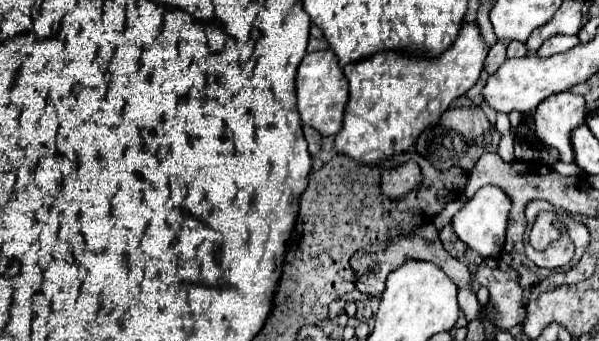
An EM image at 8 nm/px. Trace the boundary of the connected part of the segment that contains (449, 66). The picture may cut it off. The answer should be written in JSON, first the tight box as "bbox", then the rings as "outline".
{"bbox":[335,23,487,163],"outline":[[[463,23],[457,41],[449,47],[449,51],[441,53],[437,59],[421,55],[409,57],[397,53],[381,53],[359,63],[347,65],[343,71],[349,81],[349,101],[343,115],[343,127],[335,135],[335,149],[341,155],[355,159],[357,163],[383,163],[399,153],[405,153],[409,147],[413,147],[421,131],[437,123],[437,119],[447,111],[447,107],[477,83],[485,57],[487,47],[479,35],[479,27],[473,23]]]}

